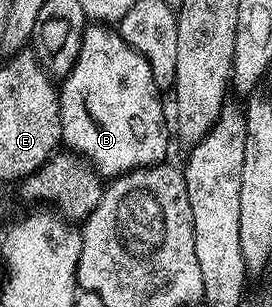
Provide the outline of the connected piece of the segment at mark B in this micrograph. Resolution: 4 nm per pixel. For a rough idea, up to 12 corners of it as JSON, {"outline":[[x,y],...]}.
{"outline":[[86,26],[59,87],[64,146],[102,177],[166,162],[151,65]]}

